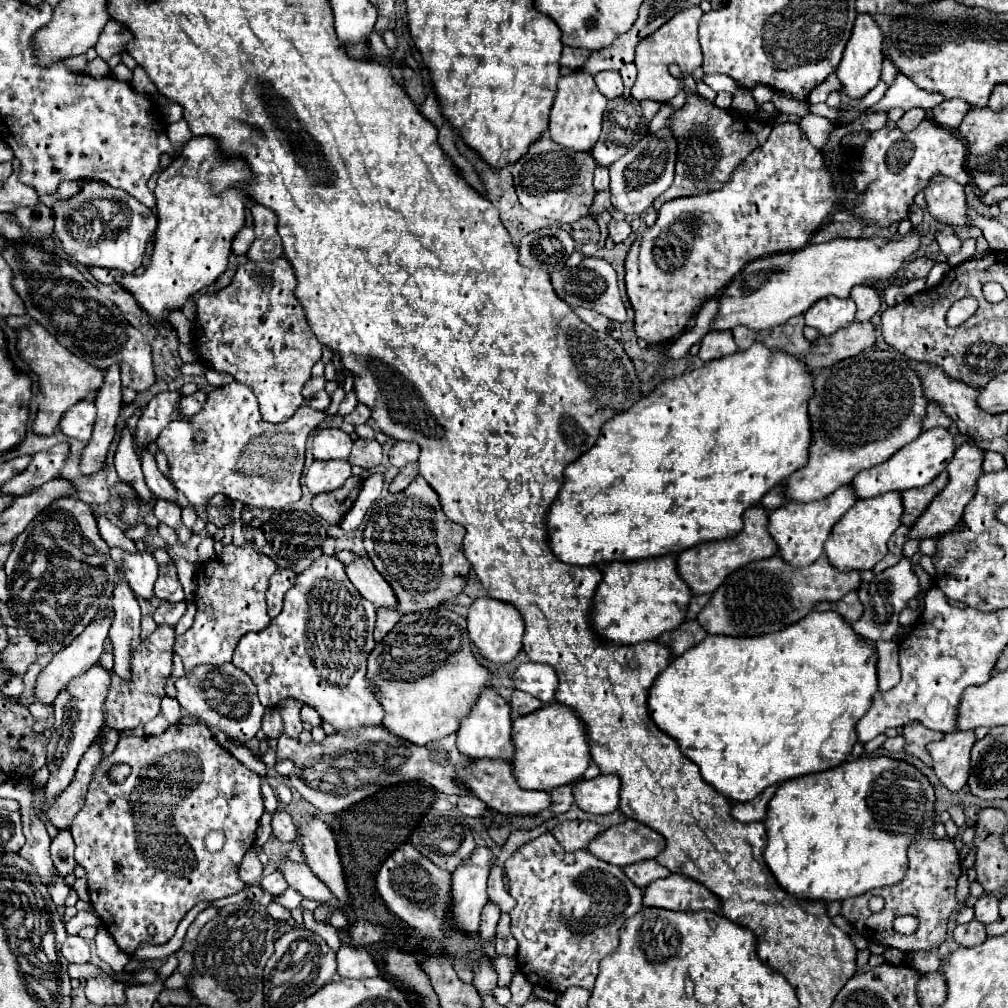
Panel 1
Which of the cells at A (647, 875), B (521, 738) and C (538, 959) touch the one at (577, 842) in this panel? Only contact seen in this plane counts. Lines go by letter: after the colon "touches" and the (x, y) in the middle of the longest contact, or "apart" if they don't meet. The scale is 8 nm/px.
A: apart
B: apart
C: touches (563, 847)

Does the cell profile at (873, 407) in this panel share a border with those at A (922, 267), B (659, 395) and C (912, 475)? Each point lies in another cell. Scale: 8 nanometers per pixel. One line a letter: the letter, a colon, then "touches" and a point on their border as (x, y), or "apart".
A: apart
B: touches (810, 431)
C: touches (887, 459)

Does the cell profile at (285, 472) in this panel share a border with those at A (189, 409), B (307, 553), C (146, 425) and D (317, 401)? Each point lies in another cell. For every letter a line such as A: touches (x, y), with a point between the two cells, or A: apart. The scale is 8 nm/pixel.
A: touches (201, 409)
B: touches (283, 509)
C: touches (168, 424)
D: touches (314, 408)

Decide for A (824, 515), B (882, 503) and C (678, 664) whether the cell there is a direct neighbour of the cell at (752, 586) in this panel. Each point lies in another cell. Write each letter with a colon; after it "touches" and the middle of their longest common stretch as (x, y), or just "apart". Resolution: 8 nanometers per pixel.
A: touches (798, 566)
B: touches (838, 569)
C: touches (760, 634)

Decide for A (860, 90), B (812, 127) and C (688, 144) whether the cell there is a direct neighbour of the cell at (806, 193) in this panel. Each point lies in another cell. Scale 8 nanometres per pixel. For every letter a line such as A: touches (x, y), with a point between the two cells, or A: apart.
A: apart
B: touches (807, 139)
C: touches (729, 177)

